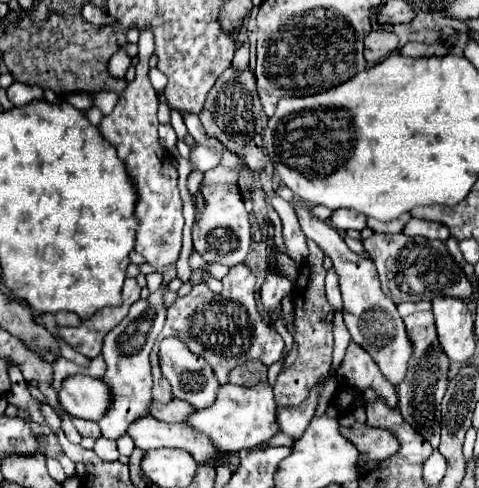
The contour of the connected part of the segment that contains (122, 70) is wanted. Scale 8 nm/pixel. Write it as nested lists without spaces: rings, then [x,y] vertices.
[[[120,49],[114,57],[112,57],[112,61],[110,61],[110,73],[114,75],[114,77],[124,77],[126,75],[126,69],[130,67],[130,55],[124,51],[124,49]]]

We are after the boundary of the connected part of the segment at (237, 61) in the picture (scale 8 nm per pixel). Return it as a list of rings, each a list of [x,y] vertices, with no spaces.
[[[244,43],[240,49],[236,49],[236,55],[234,55],[232,65],[236,67],[238,73],[242,73],[242,71],[248,69],[248,43]]]

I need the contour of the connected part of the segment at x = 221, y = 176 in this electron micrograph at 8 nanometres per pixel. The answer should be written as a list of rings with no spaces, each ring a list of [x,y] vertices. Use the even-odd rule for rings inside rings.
[[[222,165],[204,173],[204,183],[218,183],[220,185],[220,183],[234,183],[234,181],[238,181],[238,171],[226,169]]]

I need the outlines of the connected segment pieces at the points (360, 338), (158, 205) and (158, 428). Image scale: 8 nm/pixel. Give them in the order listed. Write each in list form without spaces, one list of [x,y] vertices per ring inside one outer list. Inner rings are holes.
[[[296,201],[294,209],[296,209],[296,215],[298,215],[304,235],[308,239],[314,239],[316,245],[326,255],[330,255],[332,265],[340,277],[340,289],[342,289],[342,301],[344,301],[342,313],[344,313],[344,323],[352,335],[352,341],[358,343],[362,349],[366,349],[372,355],[372,359],[376,361],[376,365],[380,367],[380,371],[384,373],[384,377],[388,377],[388,381],[392,381],[398,387],[398,383],[404,379],[404,371],[408,367],[408,357],[412,357],[412,343],[408,341],[404,321],[398,315],[394,301],[390,297],[386,297],[380,289],[376,267],[366,257],[352,253],[346,247],[340,233],[328,221],[320,221],[318,217],[314,217],[306,203]]]
[[[146,27],[140,31],[138,41],[138,57],[140,63],[136,65],[136,79],[126,85],[120,93],[120,99],[110,115],[106,115],[100,123],[100,131],[106,141],[110,141],[118,157],[126,163],[128,173],[138,189],[138,211],[140,225],[136,231],[136,251],[154,267],[174,265],[180,255],[182,247],[182,197],[178,193],[178,173],[172,163],[170,153],[158,143],[158,97],[154,87],[148,79],[148,59],[154,53],[154,35]]]
[[[142,417],[140,421],[132,423],[128,435],[134,439],[138,449],[144,451],[160,447],[182,449],[190,453],[194,461],[200,465],[218,461],[222,457],[222,451],[216,445],[212,445],[212,441],[204,433],[190,429],[184,423],[162,423],[154,417]]]

